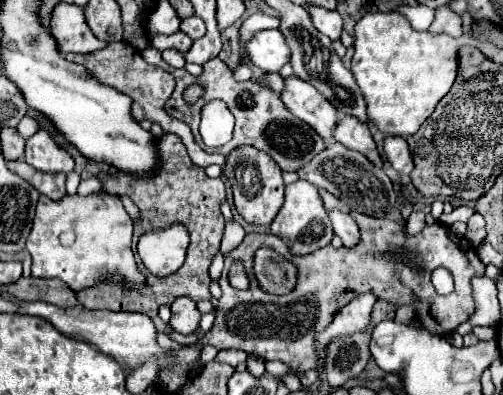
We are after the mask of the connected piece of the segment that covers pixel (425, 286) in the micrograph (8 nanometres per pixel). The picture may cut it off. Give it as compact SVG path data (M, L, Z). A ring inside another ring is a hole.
M392 209L382 219L376 219L376 217L372 219L356 211L352 211L350 215L356 219L362 233L360 245L356 245L354 249L324 247L324 249L318 249L316 253L296 257L288 253L288 245L284 245L284 241L280 241L276 235L248 233L244 241L232 253L226 255L226 265L220 277L222 297L218 299L216 321L212 329L206 333L200 333L198 343L184 345L182 349L174 351L176 357L180 357L180 361L198 361L204 345L214 345L216 349L236 347L236 349L244 349L246 353L254 353L256 357L264 361L278 359L296 373L308 371L316 365L316 351L312 345L314 333L324 329L334 319L334 315L354 299L354 297L344 297L344 293L372 291L376 297L384 299L382 287L392 293L398 293L400 301L392 301L392 303L414 305L416 321L434 335L450 335L452 331L456 331L460 323L470 321L474 313L472 279L484 275L484 263L478 259L468 239L452 233L452 229L442 223L428 225L418 235L404 237L402 235L404 219L398 213L398 209ZM260 245L278 249L280 255L286 255L298 267L298 285L294 287L292 293L282 297L264 293L256 285L254 277L250 279L250 287L244 291L228 283L228 271L232 263L242 261L244 265L250 265L252 255ZM436 267L444 267L454 275L454 293L438 295L434 291L430 275ZM414 295L418 295L422 303L416 305Z

